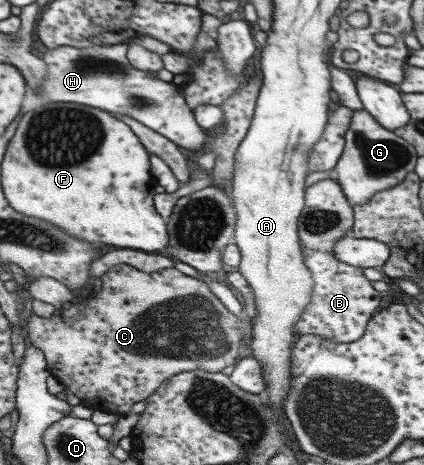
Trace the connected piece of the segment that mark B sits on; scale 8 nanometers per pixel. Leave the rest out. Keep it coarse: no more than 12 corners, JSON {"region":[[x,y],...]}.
{"region":[[333,251],[303,262],[315,286],[299,335],[357,341],[379,306],[361,267]]}

